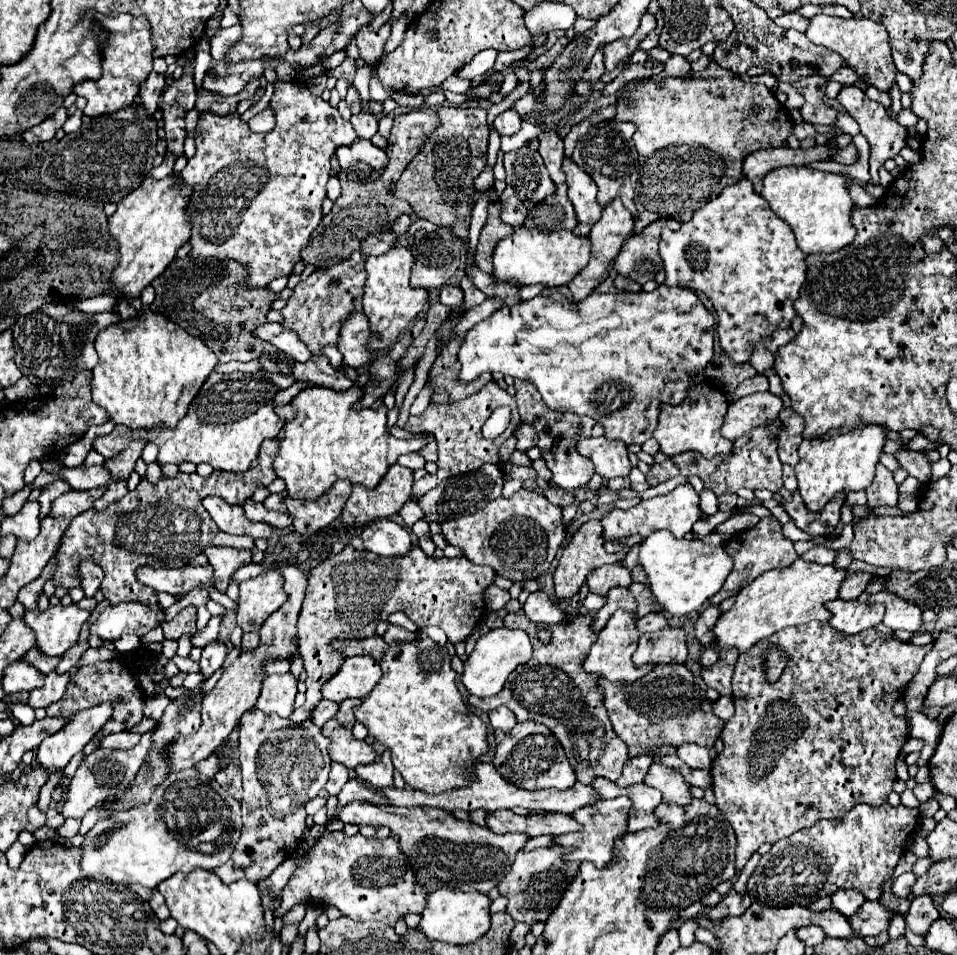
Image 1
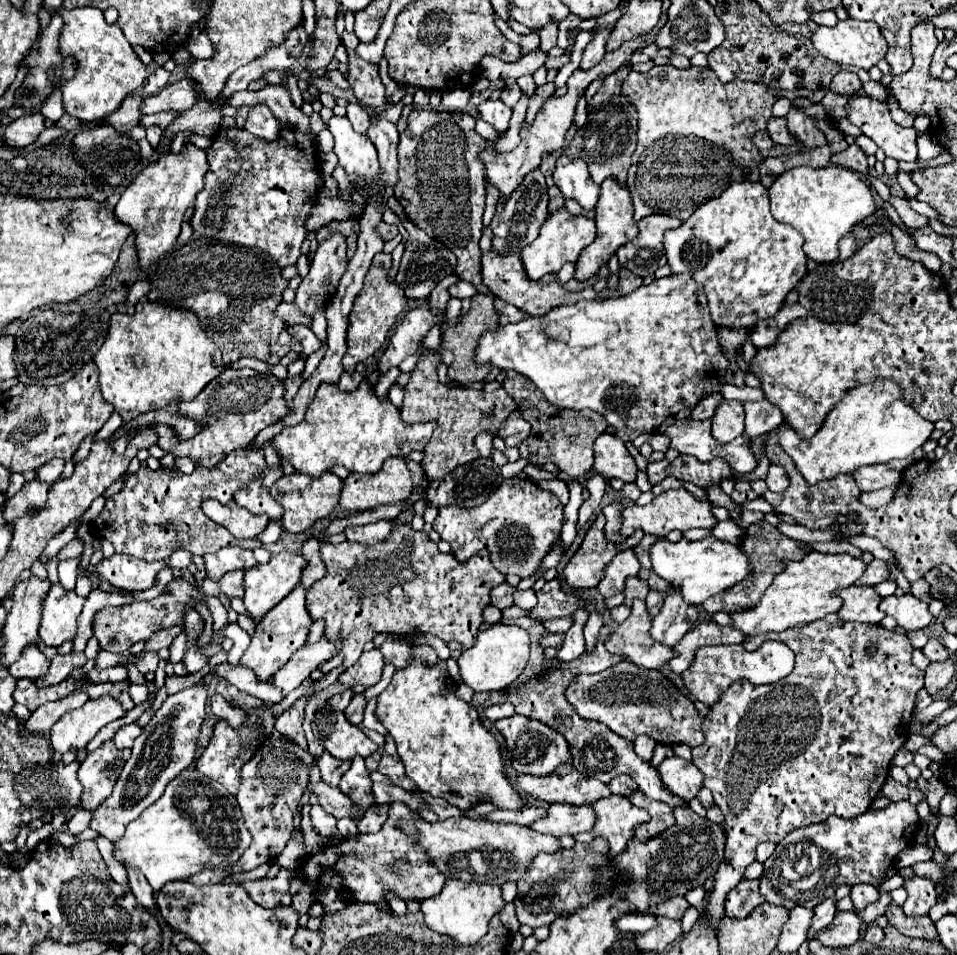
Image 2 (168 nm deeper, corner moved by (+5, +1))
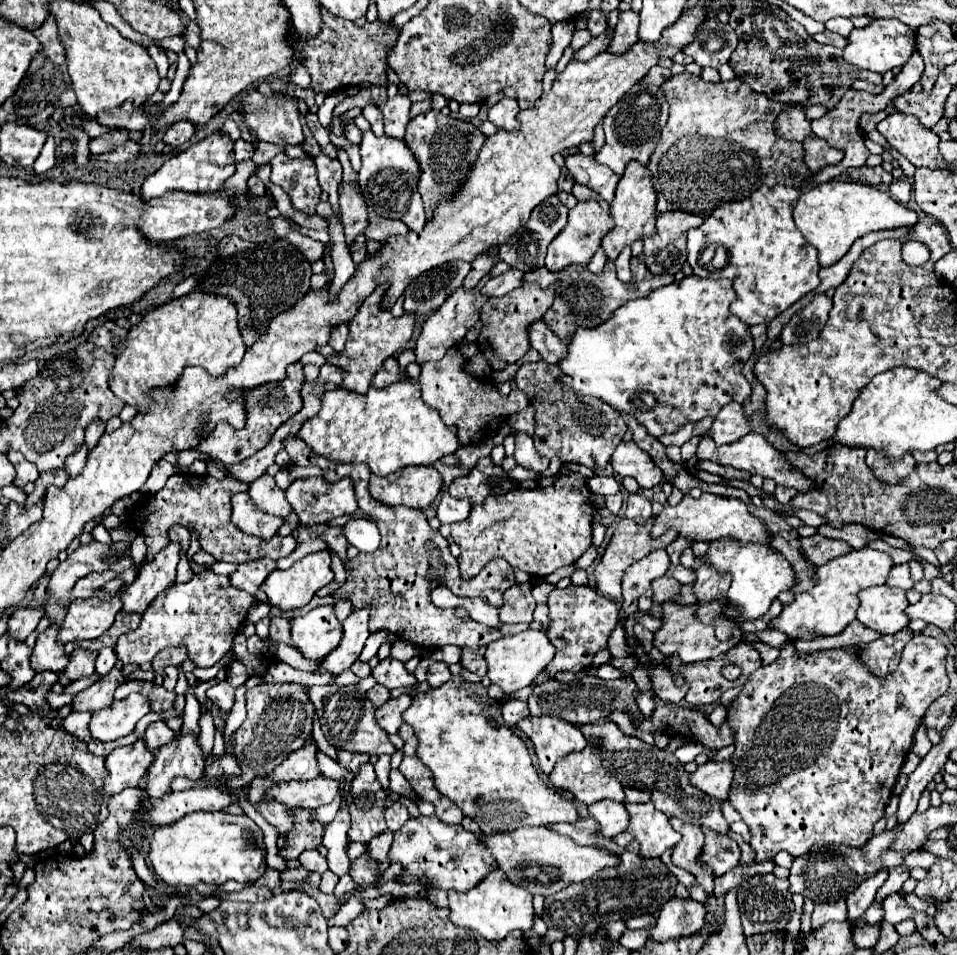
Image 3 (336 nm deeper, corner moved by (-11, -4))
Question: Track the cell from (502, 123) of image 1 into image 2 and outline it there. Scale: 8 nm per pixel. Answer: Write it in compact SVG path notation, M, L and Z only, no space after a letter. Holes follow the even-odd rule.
M484 101L478 105L478 111L480 111L480 117L488 121L498 133L504 133L508 129L512 109L506 107L502 101Z

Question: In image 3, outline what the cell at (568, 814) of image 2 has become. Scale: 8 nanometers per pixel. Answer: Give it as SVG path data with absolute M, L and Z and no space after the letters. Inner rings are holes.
M600 800L588 808L588 814L600 824L600 832L606 838L614 838L622 834L628 828L630 816L624 808L624 804L618 804L614 800Z

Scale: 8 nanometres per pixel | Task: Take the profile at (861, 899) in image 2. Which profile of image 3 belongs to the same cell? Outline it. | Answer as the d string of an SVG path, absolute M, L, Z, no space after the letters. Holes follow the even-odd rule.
M890 894L884 900L884 920L888 920L890 924L910 920L912 916L914 916L914 910L906 904L906 900L900 894Z

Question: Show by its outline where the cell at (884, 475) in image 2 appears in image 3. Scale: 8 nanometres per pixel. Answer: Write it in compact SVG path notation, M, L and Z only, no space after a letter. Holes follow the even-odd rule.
M868 448L866 464L872 468L874 476L886 484L898 484L904 476L912 474L916 468L916 462L910 454L904 454L900 460L890 460L888 456L874 452L874 448Z

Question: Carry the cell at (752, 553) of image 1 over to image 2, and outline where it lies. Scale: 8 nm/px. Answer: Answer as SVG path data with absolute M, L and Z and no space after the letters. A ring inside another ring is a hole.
M766 523L766 529L760 533L760 537L752 537L752 535L746 533L744 539L742 539L742 543L740 543L740 549L748 555L748 561L750 561L750 573L748 573L748 577L744 581L732 585L730 589L726 589L726 591L722 591L722 593L706 599L702 603L702 607L704 607L706 613L716 613L716 611L730 613L730 611L740 609L740 607L752 607L752 605L756 605L760 601L760 597L764 595L766 587L772 583L774 575L782 571L782 561L784 559L802 559L804 557L804 549L800 549L796 545L796 541L792 541L786 535L782 535L776 527L772 527L768 523Z

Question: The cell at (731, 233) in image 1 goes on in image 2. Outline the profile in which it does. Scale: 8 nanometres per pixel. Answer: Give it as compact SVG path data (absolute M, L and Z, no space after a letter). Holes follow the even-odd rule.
M732 183L720 197L704 203L688 221L678 229L664 233L664 251L668 257L668 267L672 273L690 273L694 281L702 283L710 315L716 325L728 329L752 329L762 319L772 319L782 309L786 295L802 281L808 271L808 259L802 251L800 233L792 227L778 223L770 213L768 189L760 183ZM738 259L746 259L746 273L742 279L732 279L732 267Z

